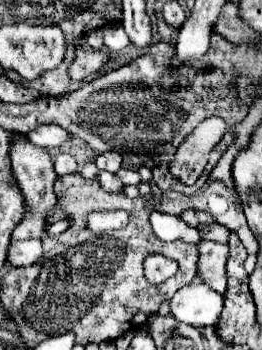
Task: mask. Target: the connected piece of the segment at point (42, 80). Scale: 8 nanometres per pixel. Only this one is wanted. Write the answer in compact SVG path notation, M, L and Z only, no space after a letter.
M73 55L69 59L63 59L63 63L55 71L47 71L39 79L31 81L31 89L41 91L43 95L61 95L61 93L67 93L69 91L67 67L69 67L71 59L73 59Z

